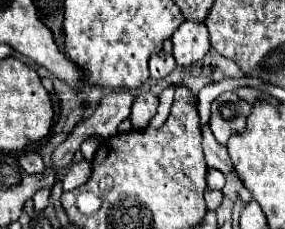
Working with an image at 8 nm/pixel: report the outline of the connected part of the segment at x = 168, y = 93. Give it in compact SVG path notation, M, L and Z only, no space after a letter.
M170 85L159 95L159 109L157 111L157 115L149 121L149 125L147 125L147 127L161 127L161 125L165 123L170 113L174 93L175 87L174 85Z

